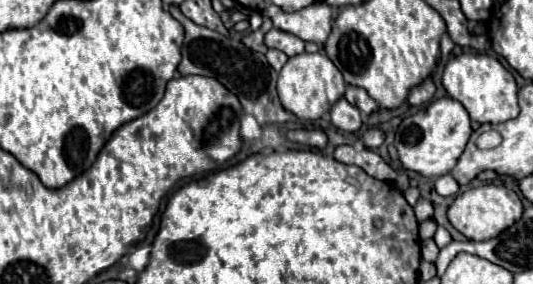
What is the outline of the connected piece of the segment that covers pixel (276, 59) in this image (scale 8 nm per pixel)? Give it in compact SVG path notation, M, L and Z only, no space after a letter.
M268 50L268 52L266 52L266 58L268 58L268 64L270 64L276 72L280 72L282 66L286 64L286 60L288 60L288 56L286 56L284 52L280 52L280 50Z

